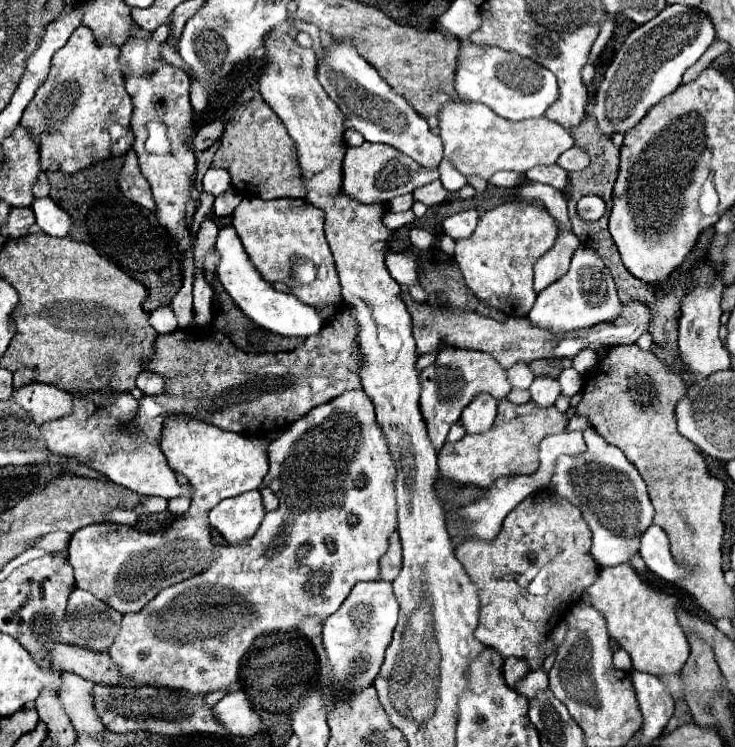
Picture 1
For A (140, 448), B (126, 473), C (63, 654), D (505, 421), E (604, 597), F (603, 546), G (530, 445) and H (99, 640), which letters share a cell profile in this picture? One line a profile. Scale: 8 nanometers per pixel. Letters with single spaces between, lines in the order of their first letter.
A B
C
D G
E
F
H

